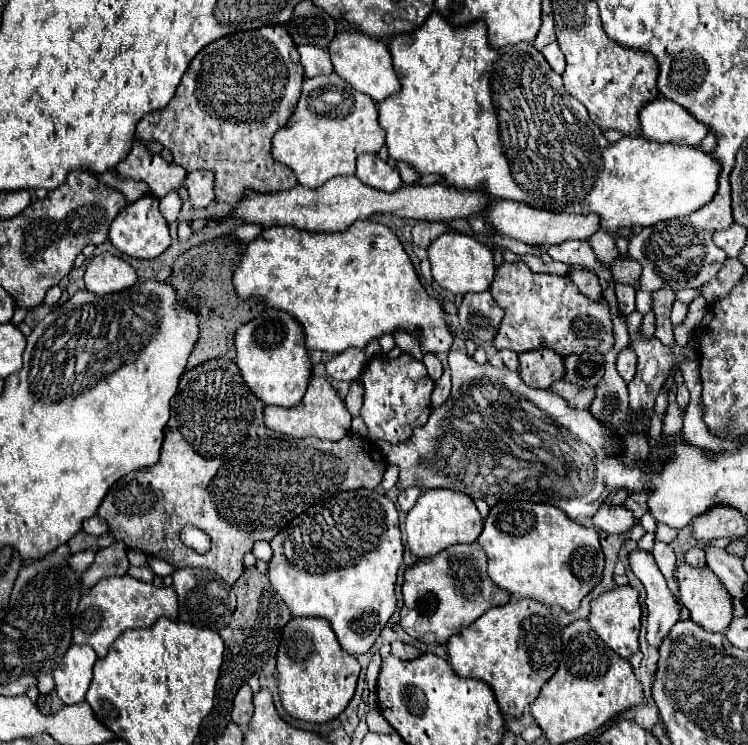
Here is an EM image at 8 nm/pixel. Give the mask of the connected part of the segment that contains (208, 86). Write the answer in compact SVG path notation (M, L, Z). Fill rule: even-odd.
M282 25L262 27L256 31L242 31L228 37L222 37L208 47L204 47L190 63L184 73L176 95L172 101L156 113L146 115L136 125L136 137L146 141L158 141L172 151L174 163L184 167L186 171L206 169L214 173L214 193L218 203L226 203L234 207L246 189L254 189L258 193L274 193L296 187L294 173L272 159L270 139L272 135L286 125L296 103L300 99L304 73L300 65L298 51L292 43L292 37L286 33Z

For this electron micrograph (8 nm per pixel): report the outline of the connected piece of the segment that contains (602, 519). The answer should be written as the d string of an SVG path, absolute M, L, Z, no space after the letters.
M610 501L602 503L602 507L592 517L592 525L606 533L626 533L636 523L638 521L628 509L624 509L622 505L612 505Z

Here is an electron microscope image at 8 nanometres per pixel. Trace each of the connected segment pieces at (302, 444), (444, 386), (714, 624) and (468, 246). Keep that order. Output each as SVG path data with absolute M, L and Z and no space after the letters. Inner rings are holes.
M212 359L212 361L204 363L204 365L194 367L190 373L184 373L182 379L180 379L180 383L178 383L178 391L176 391L176 395L170 401L170 421L168 421L168 425L164 429L164 445L162 445L160 461L156 465L144 469L144 471L134 471L134 473L122 477L120 481L116 481L112 485L112 489L108 491L108 495L104 497L100 509L98 509L98 515L110 525L116 541L124 543L130 549L140 549L146 555L160 557L166 563L170 563L172 567L176 567L176 569L184 569L184 567L198 567L198 569L202 569L202 567L206 567L206 569L214 571L220 579L224 579L228 585L234 585L238 581L238 577L242 575L242 571L244 571L242 557L252 549L254 541L258 541L258 539L270 541L278 531L282 531L286 527L288 521L292 521L296 515L300 515L302 511L306 511L310 507L310 505L306 505L306 499L326 497L332 489L338 489L338 491L356 491L360 487L376 489L378 483L382 483L382 475L386 471L386 461L384 461L382 453L378 457L378 451L376 451L376 447L374 447L372 441L360 439L354 433L346 435L340 441L322 441L322 439L316 439L316 437L294 439L294 437L288 437L288 435L280 435L280 433L276 433L276 431L272 431L272 429L268 429L264 425L264 421L262 421L262 409L264 409L264 403L258 401L250 393L250 389L246 387L246 383L240 377L240 371L238 371L236 363L232 363L232 361ZM188 523L194 525L194 527L198 527L198 529L202 529L202 531L206 531L212 537L212 549L208 553L198 555L196 551L192 551L192 549L188 549L188 547L184 547L180 543L180 529L184 529Z
M440 377L436 381L436 387L432 391L432 407L440 407L440 405L446 405L448 399L450 399L450 387L448 387L448 377Z
M686 563L678 565L676 579L680 585L680 601L690 609L690 619L702 625L706 631L724 631L732 621L732 597L722 587L720 579L710 569L694 569Z
M444 233L428 247L428 259L432 265L434 281L452 291L454 295L466 295L466 293L480 293L486 291L494 279L494 263L492 263L492 251L478 243L476 239L462 235L462 233Z

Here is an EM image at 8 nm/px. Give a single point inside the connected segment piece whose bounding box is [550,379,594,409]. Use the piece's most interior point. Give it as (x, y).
(579, 397)

